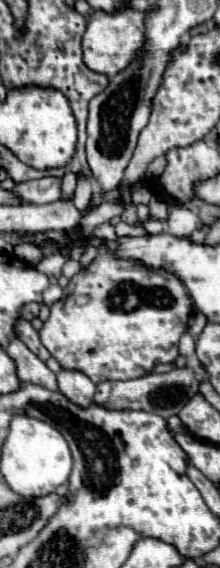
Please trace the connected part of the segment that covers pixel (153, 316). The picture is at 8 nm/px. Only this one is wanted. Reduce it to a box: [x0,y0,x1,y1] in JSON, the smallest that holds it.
[39,251,193,383]

